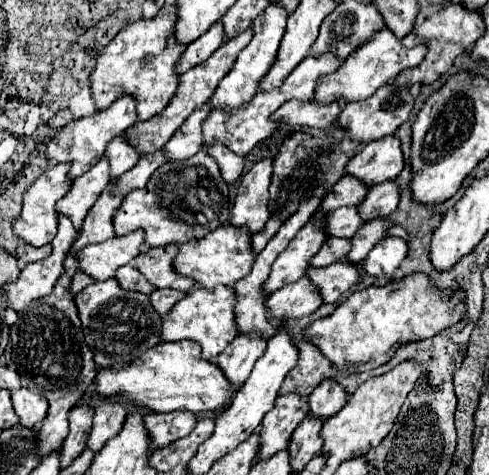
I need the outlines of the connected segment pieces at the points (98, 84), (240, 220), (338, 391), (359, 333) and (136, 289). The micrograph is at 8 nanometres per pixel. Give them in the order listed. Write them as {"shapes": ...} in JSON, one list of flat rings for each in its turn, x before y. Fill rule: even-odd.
{"shapes":[[[164,5,156,17,140,19,136,23,126,25,98,55,98,63,94,75,90,77,92,93,98,109,106,109,120,95,130,93,136,97,138,117,142,121,158,115,174,97,178,89,178,63,186,51,186,45,178,43,174,37,178,13,176,5]],[[262,159,242,177,230,217,232,225,246,225,254,233,252,245,256,247,256,253,266,247,266,243,276,235,276,231,284,223,276,217,270,219,268,187,272,181,272,167,274,159]],[[324,379,324,383,320,383,308,397,312,405,312,415,322,419,336,415,346,405,346,399,348,399,346,389,334,379]],[[412,273,384,287,372,285,368,289,354,291,332,315,312,323,304,333,338,369,356,365,358,371,370,371,392,359,400,345,430,339,456,325,468,309,464,299,450,305,456,291,458,289,440,289,426,273]],[[134,265,120,267,116,271,116,279,112,277,106,281,96,281,76,295,76,307,80,313,86,345,94,353,96,365,102,369,130,365,144,351,162,343,164,317,152,307,148,297,152,291,156,291,156,287,148,283,148,279],[126,289,132,289,132,291,126,291]]]}

